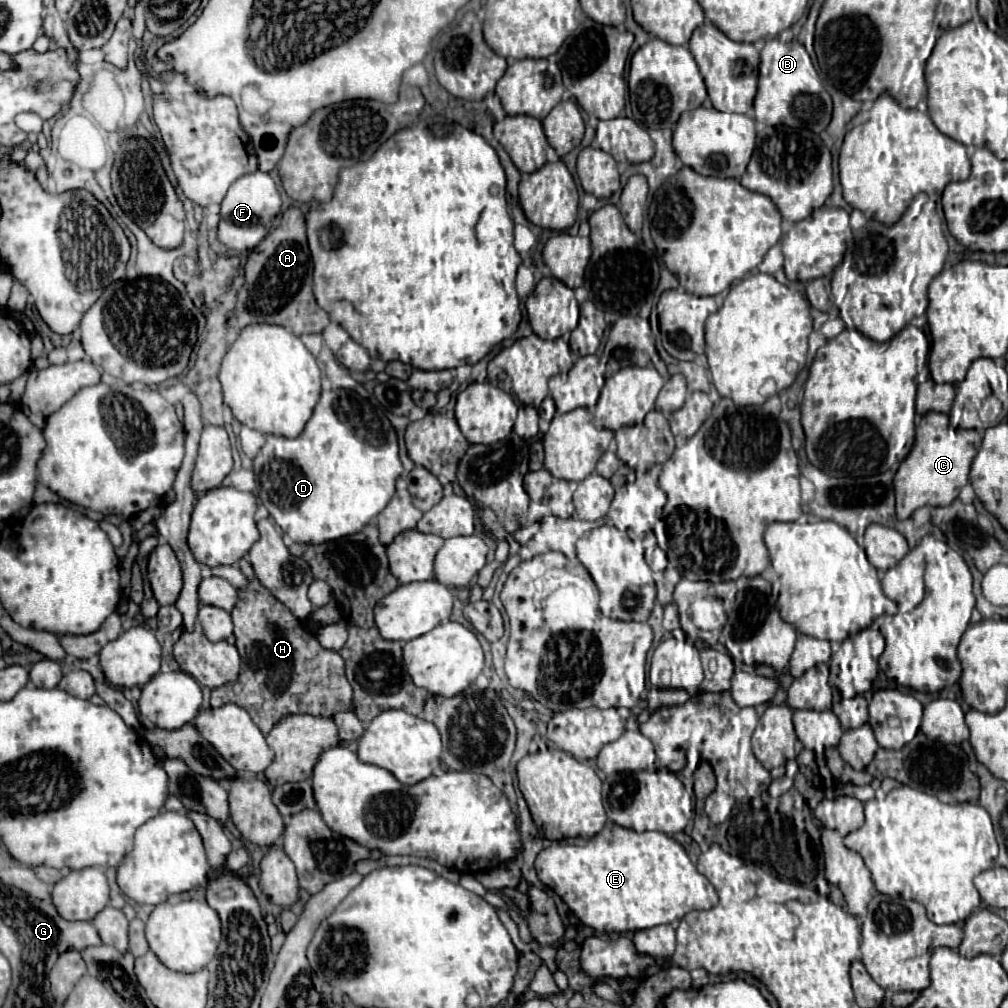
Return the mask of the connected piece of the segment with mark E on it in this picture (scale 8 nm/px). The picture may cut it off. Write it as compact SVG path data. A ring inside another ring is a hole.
M607 824L591 840L569 838L553 842L549 848L539 852L535 870L539 874L539 880L545 886L553 888L555 894L561 896L561 900L583 924L595 928L601 934L635 932L659 924L671 924L675 920L681 920L687 912L709 910L719 902L713 884L697 872L685 848L663 832L635 832L617 824Z

